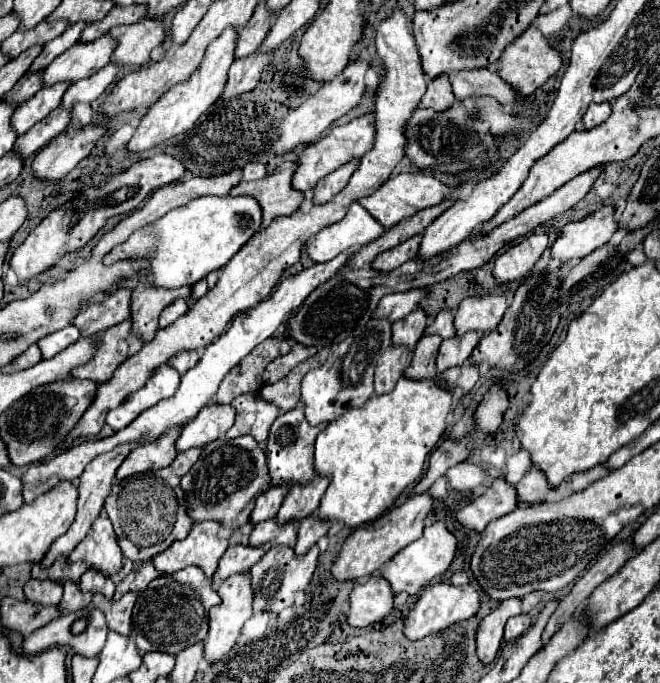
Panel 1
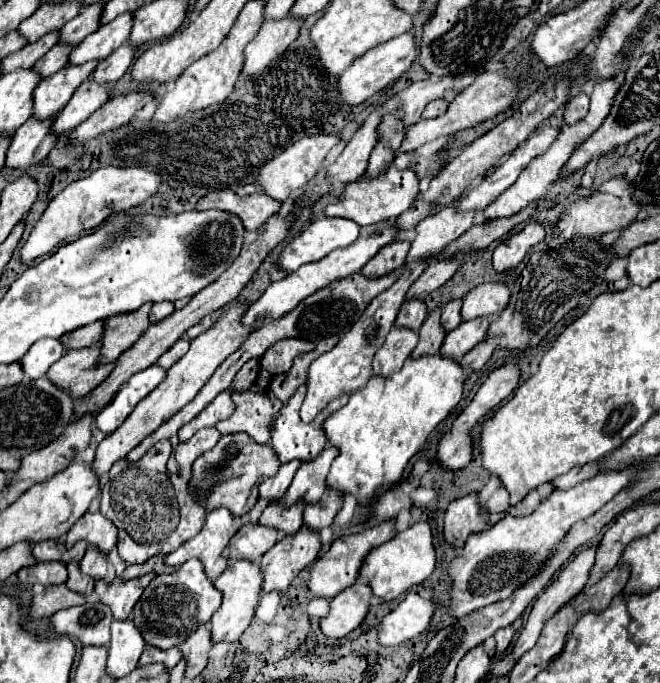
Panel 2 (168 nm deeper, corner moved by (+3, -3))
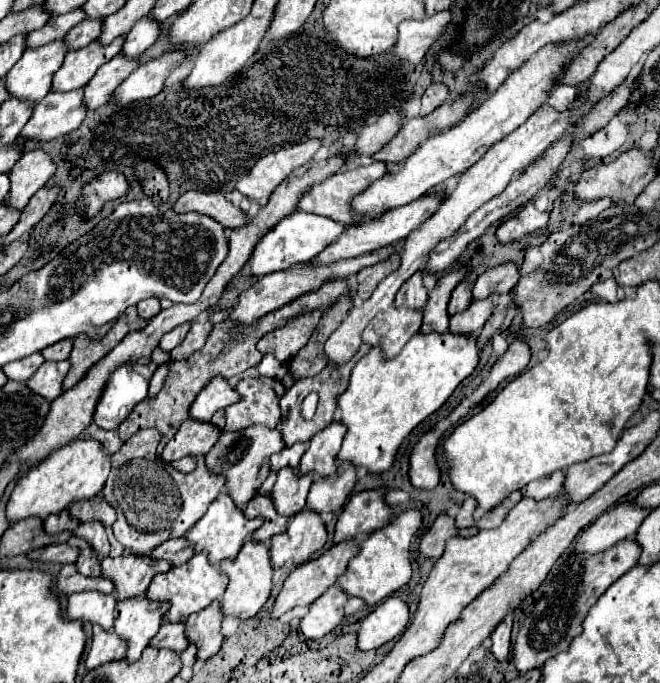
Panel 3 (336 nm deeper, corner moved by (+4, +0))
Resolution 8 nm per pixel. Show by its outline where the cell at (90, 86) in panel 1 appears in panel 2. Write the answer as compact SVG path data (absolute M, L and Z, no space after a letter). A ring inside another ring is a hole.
M131 43L121 45L119 49L115 49L107 59L103 59L103 61L97 65L97 69L93 71L91 79L93 79L93 81L99 81L99 83L117 81L117 79L123 77L123 75L127 73L127 69L131 67L133 57L135 57L135 51L137 51L137 47L131 45Z

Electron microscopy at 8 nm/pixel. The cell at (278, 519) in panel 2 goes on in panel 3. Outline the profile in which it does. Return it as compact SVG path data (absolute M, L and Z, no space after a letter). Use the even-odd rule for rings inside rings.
M292 468L280 470L270 494L274 502L274 510L286 518L292 518L294 514L302 512L306 508L306 496L310 486L312 486L312 478L298 478L296 470Z

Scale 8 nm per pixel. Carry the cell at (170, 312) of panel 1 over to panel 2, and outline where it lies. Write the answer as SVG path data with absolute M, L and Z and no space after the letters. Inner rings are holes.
M169 301L153 303L151 313L149 313L149 321L151 321L151 323L157 323L157 321L161 321L161 319L169 317L173 311L175 311L175 307L173 307L173 303L169 303Z

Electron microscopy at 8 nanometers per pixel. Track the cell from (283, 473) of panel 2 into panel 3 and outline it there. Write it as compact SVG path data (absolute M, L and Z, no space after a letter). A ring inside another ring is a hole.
M286 446L282 452L274 454L270 460L270 472L280 472L282 468L298 468L306 446Z

